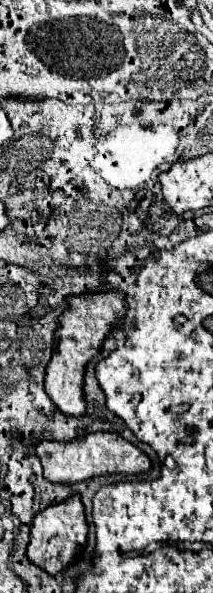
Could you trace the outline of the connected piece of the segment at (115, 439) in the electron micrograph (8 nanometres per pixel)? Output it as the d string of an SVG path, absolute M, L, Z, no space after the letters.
M90 433L84 437L76 437L74 441L68 441L68 443L42 439L34 447L36 447L38 459L42 461L44 477L54 483L78 483L78 481L84 481L96 475L106 475L106 473L136 475L150 469L148 455L118 433L94 433L94 435Z

